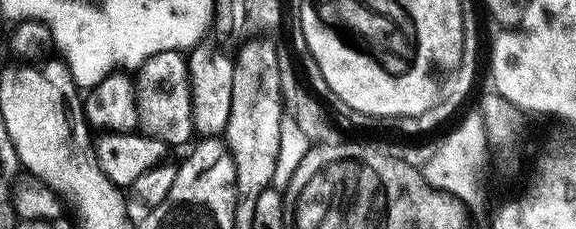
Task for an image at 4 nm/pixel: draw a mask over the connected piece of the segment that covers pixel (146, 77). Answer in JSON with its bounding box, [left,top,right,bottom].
[136,51,195,145]

